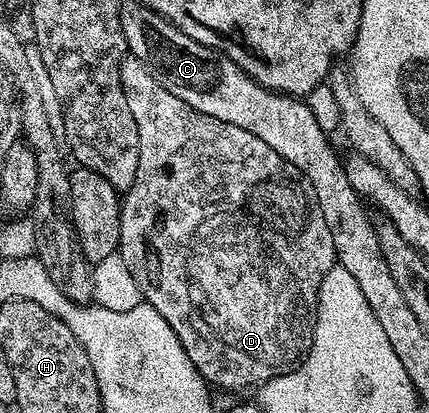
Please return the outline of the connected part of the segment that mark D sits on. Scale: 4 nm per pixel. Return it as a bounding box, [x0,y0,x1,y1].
[119,57,335,391]

